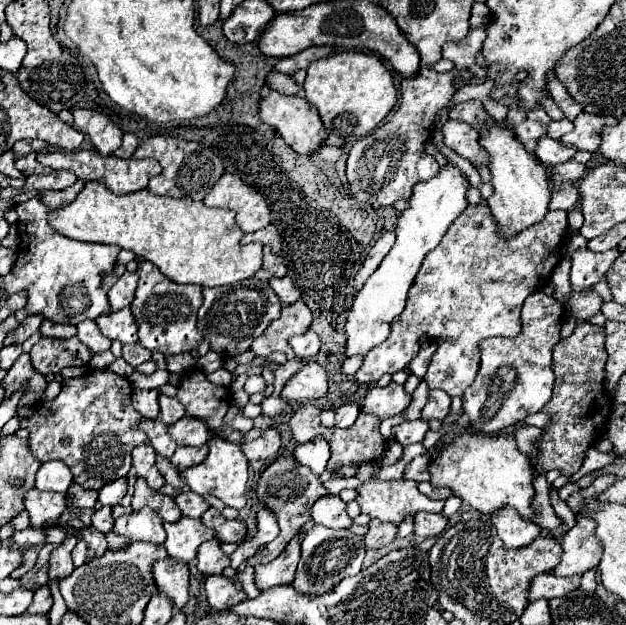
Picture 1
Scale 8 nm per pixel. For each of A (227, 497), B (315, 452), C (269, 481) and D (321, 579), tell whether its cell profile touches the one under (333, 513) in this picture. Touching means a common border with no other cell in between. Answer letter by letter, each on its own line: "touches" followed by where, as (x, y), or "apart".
A: apart
B: apart
C: touches (314, 503)
D: touches (332, 528)

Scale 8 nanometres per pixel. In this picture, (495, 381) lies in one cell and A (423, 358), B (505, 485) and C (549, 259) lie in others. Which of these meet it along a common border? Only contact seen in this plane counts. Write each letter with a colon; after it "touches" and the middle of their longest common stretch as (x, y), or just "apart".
A: apart
B: touches (481, 434)
C: touches (499, 336)

